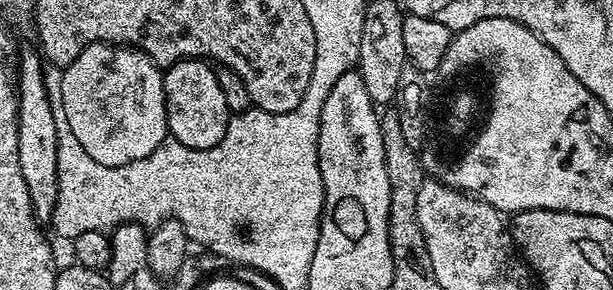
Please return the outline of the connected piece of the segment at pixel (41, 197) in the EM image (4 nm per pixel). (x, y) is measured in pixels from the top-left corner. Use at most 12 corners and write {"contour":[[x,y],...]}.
{"contour":[[18,59],[18,165],[37,221],[58,201],[45,64]]}

